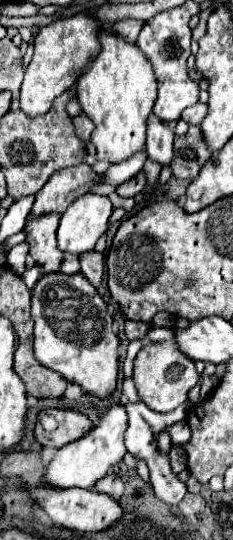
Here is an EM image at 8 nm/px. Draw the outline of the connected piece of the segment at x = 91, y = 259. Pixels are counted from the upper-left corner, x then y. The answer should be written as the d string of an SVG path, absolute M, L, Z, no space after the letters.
M91 251L91 253L85 253L83 257L79 257L79 263L81 263L81 273L89 279L89 283L99 287L103 281L103 271L105 271L103 255L97 251Z

